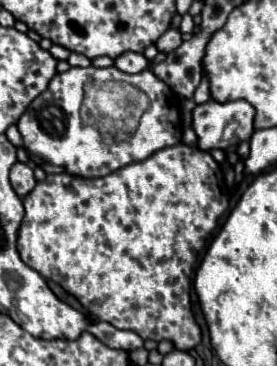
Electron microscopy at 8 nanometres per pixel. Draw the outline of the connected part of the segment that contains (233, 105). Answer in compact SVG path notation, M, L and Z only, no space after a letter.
M213 99L197 105L193 111L193 131L197 135L197 149L199 151L211 151L211 149L227 149L229 141L223 139L223 129L225 125L235 119L239 123L237 127L237 141L249 141L253 133L253 115L255 109L247 101L231 101L231 103L215 103Z

